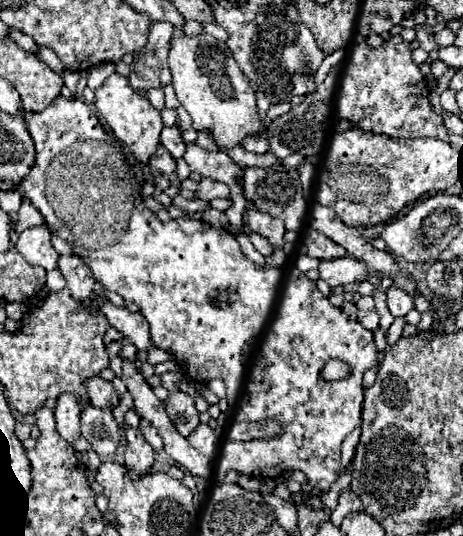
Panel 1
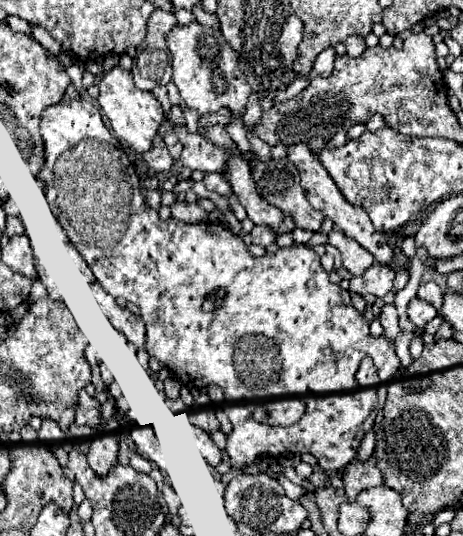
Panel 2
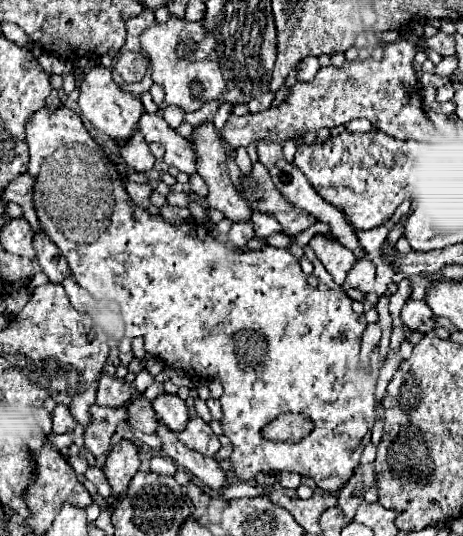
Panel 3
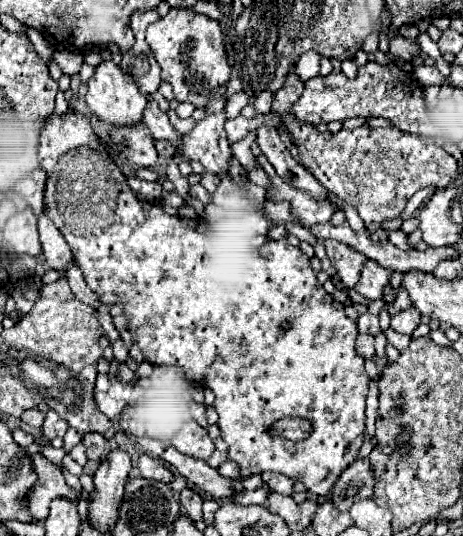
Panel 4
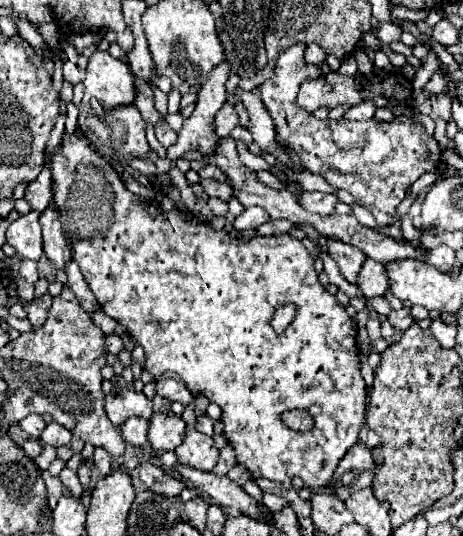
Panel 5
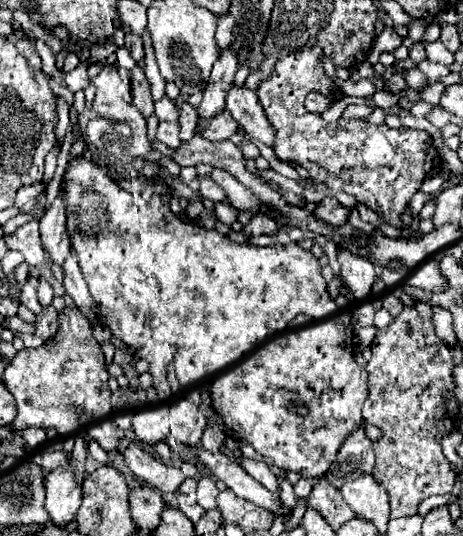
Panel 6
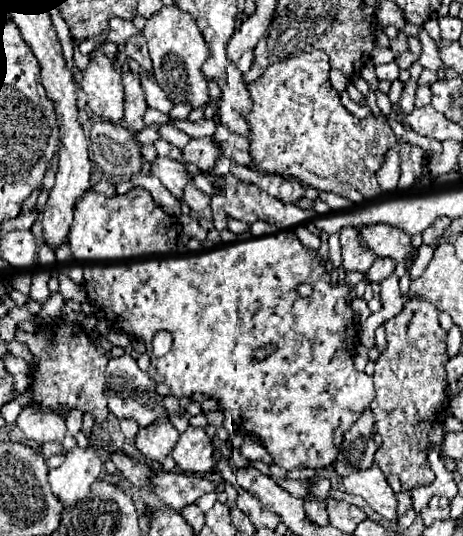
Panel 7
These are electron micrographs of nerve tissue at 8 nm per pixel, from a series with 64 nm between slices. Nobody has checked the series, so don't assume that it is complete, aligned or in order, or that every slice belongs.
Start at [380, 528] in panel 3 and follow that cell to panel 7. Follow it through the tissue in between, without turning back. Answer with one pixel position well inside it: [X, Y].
[372, 484]

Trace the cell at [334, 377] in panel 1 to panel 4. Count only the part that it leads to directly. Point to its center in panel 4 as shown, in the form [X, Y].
[364, 344]

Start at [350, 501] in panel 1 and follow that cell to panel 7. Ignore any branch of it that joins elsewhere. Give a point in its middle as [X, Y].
[358, 447]

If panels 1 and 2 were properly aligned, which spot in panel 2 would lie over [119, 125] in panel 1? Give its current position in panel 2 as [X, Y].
[122, 123]

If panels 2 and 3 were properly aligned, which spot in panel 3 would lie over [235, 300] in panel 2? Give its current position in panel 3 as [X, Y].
[216, 296]

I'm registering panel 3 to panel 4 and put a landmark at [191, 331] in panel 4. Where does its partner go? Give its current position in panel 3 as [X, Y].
[199, 329]

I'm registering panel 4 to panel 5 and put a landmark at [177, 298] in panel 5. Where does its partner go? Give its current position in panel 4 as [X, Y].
[173, 290]

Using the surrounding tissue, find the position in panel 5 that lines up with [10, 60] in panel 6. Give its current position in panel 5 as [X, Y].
[9, 55]

